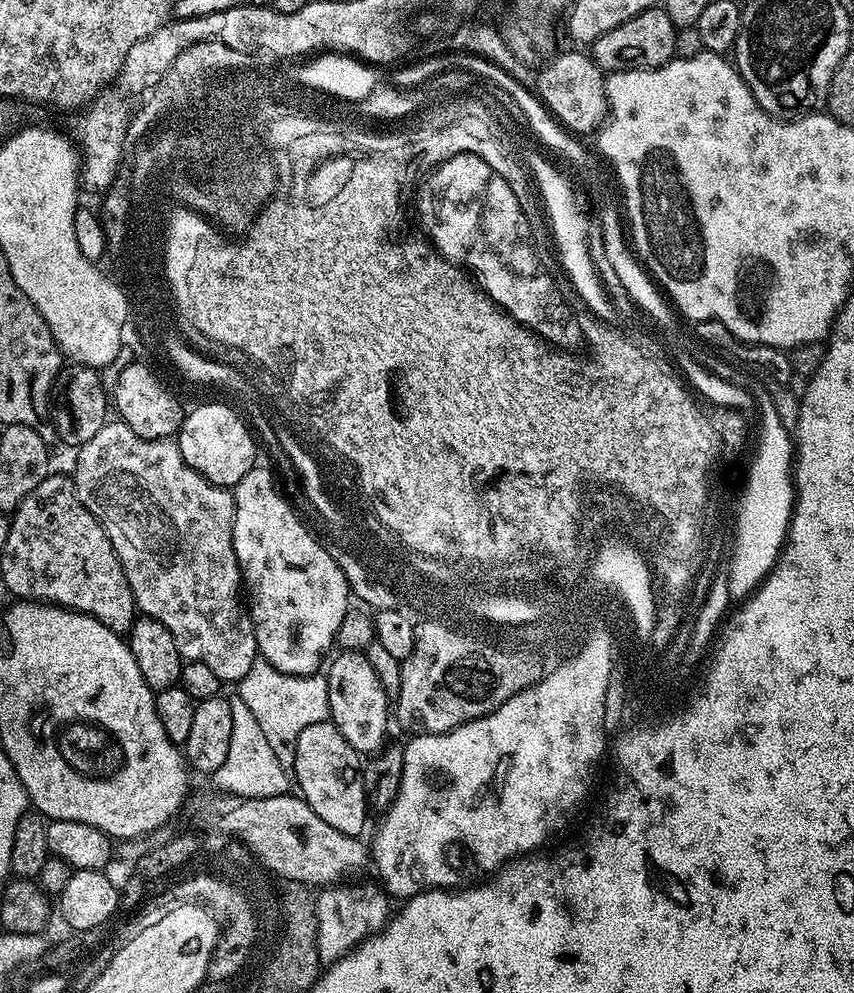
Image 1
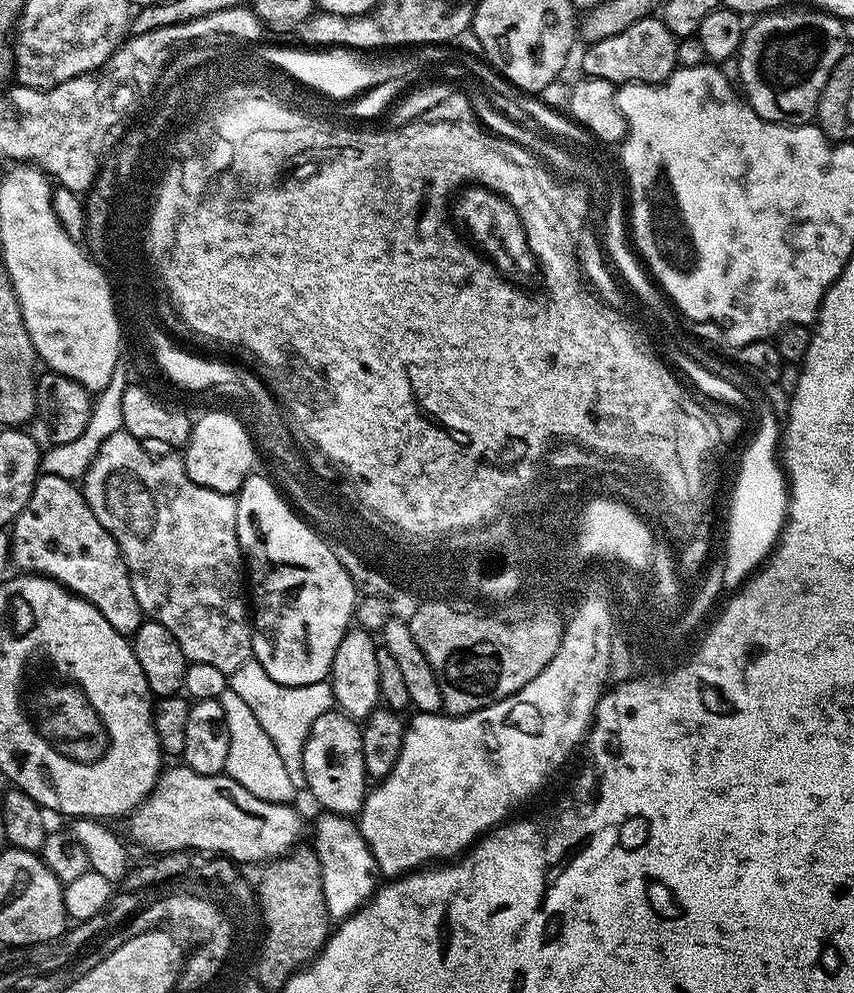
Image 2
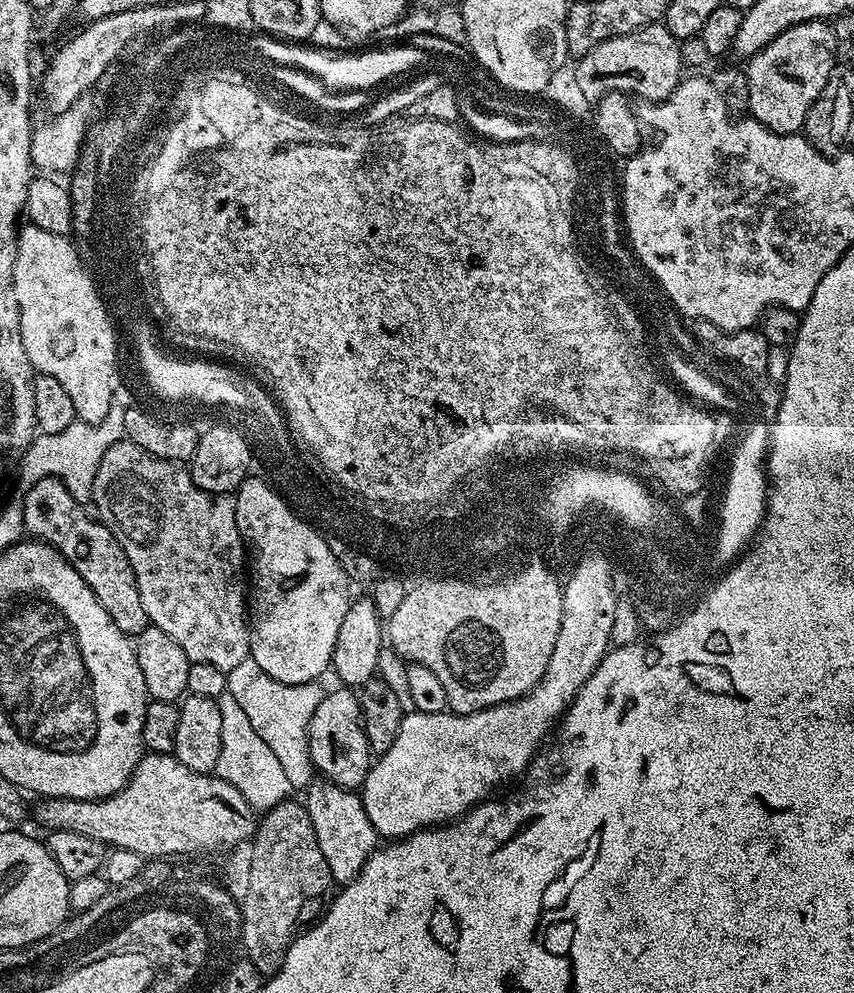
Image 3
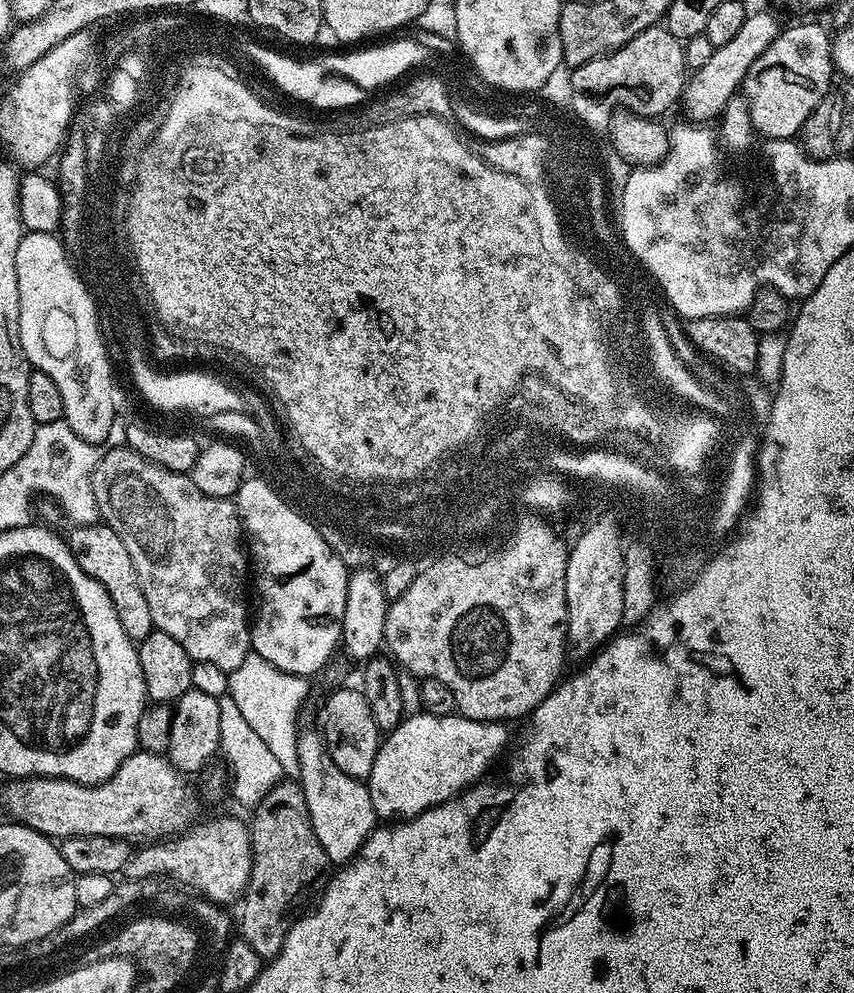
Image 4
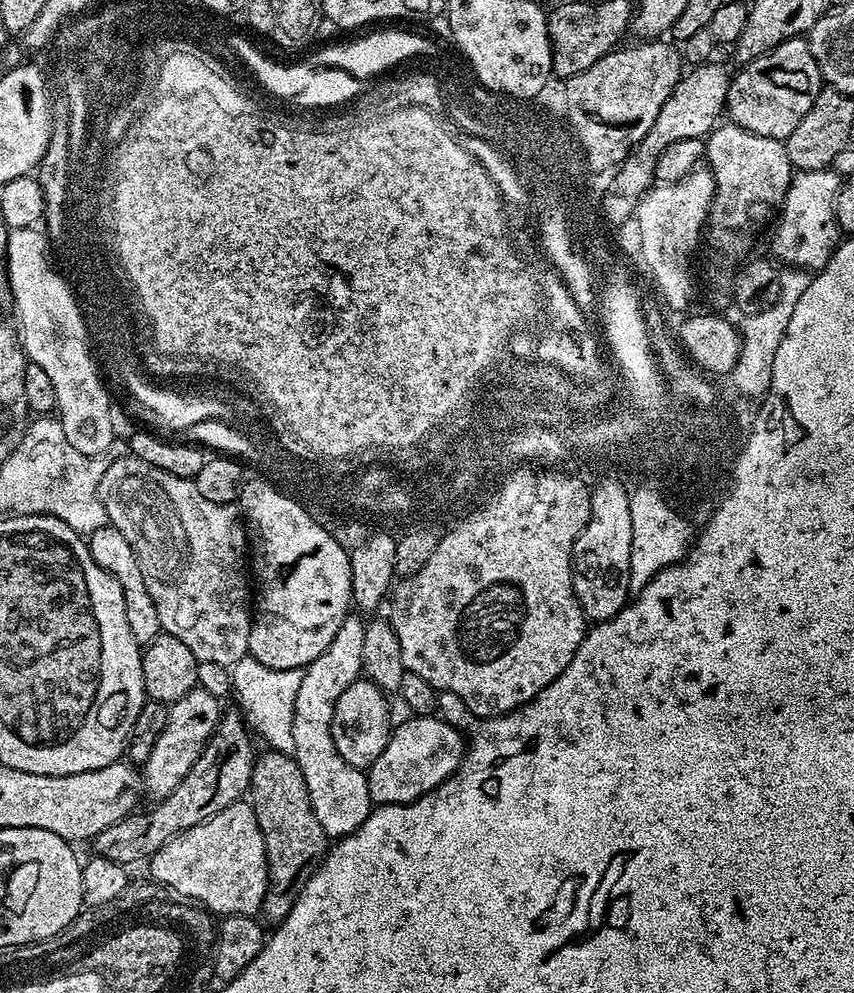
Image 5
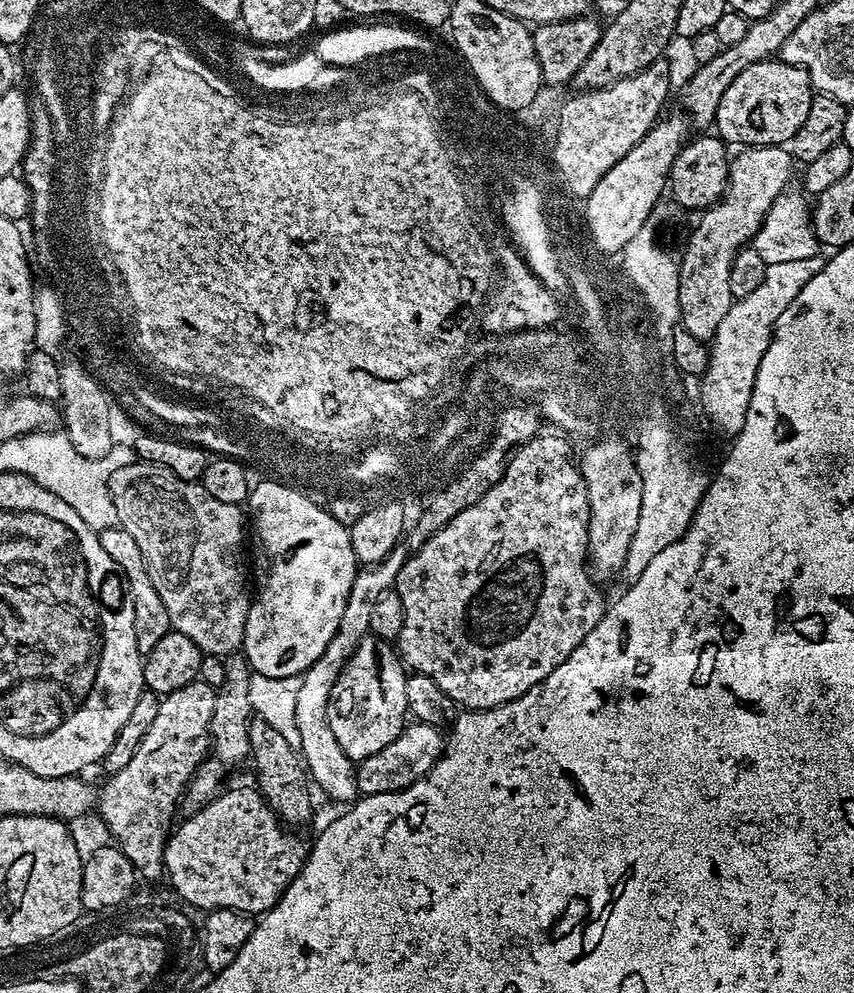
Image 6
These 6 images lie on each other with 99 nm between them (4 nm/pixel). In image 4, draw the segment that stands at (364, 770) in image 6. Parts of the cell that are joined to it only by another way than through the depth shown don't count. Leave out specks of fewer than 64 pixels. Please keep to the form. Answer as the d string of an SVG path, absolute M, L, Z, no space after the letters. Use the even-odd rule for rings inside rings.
M412 714L401 720L394 731L383 737L372 772L366 777L370 802L377 817L384 822L396 822L417 816L428 808L445 804L477 783L508 740L508 732L504 728L507 727L500 722L471 720L459 714Z

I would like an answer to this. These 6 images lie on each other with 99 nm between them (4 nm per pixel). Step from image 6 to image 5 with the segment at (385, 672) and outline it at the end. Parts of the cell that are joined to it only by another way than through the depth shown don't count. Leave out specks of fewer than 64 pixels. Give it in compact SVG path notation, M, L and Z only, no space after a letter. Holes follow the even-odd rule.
M366 678L358 679L349 688L342 690L342 698L338 698L334 706L332 737L334 746L338 746L338 754L342 754L342 758L346 758L350 766L367 770L374 758L378 758L378 754L386 750L390 735L388 700L386 693Z

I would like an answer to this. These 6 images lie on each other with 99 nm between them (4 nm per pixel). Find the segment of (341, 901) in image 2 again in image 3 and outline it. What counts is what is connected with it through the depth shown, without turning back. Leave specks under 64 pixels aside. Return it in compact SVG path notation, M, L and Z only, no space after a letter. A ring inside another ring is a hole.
M323 778L309 784L306 795L310 822L314 822L314 834L318 834L318 846L322 846L332 879L340 886L349 884L378 847L378 837L370 818L366 816L364 801L355 791Z

